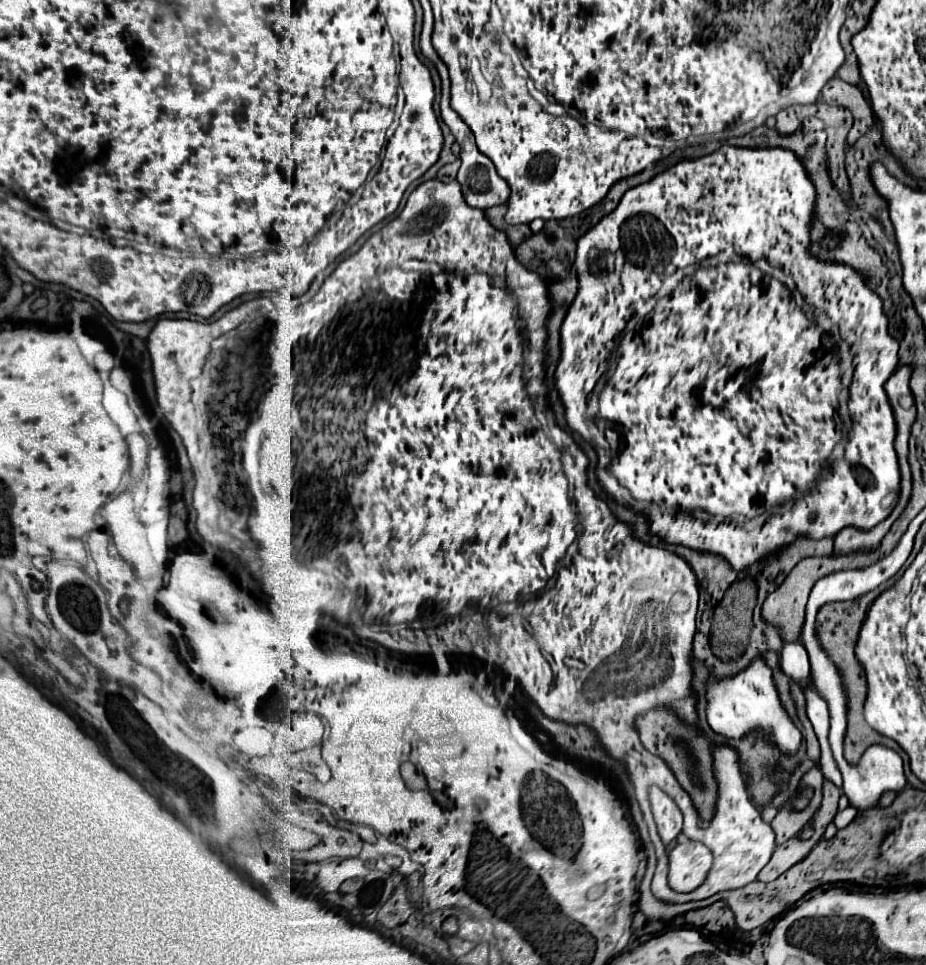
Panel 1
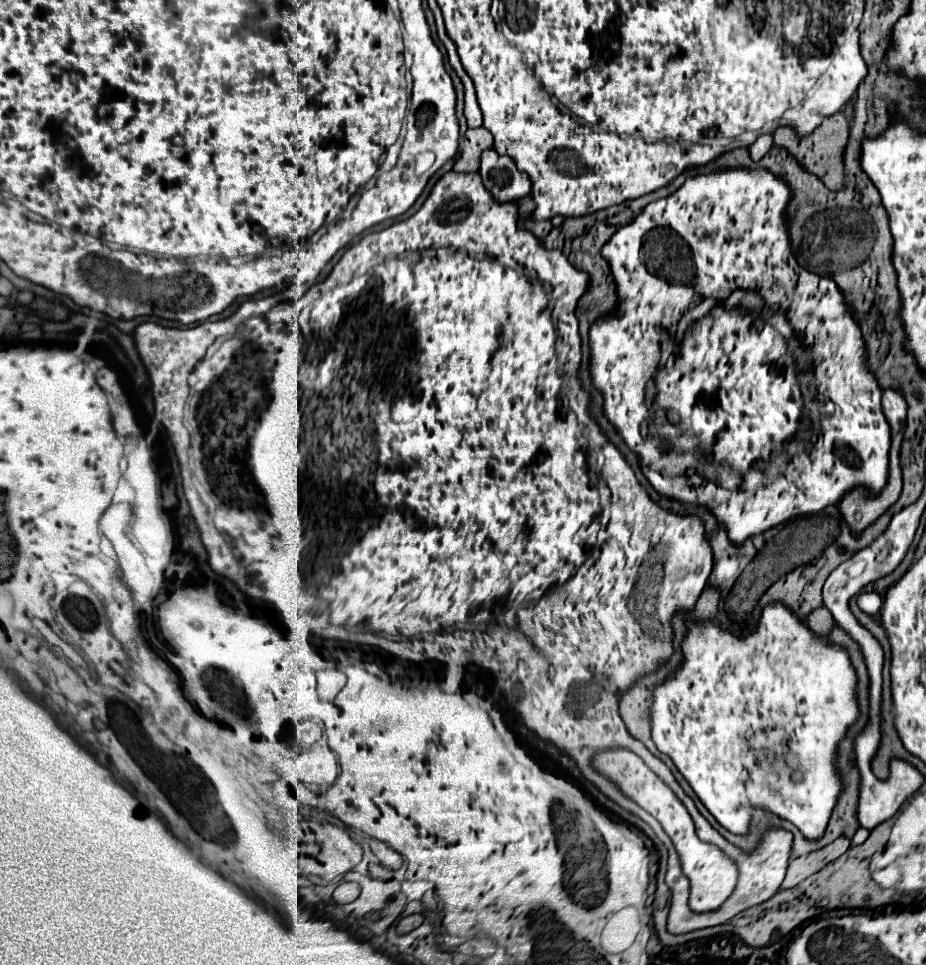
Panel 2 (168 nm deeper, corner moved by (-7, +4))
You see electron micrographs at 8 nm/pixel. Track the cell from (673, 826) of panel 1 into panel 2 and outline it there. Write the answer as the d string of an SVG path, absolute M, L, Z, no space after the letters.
M601 748L595 752L591 766L611 780L627 798L631 798L635 804L639 804L645 812L649 812L659 824L663 826L665 834L673 840L675 850L683 866L683 874L691 882L691 896L689 896L689 906L697 914L705 912L715 912L725 904L725 900L733 894L735 884L737 884L737 868L733 862L727 860L727 856L716 846L701 842L695 834L693 820L689 812L685 812L685 806L673 796L673 792L661 784L661 778L657 778L641 758L637 758L633 752L625 748Z

